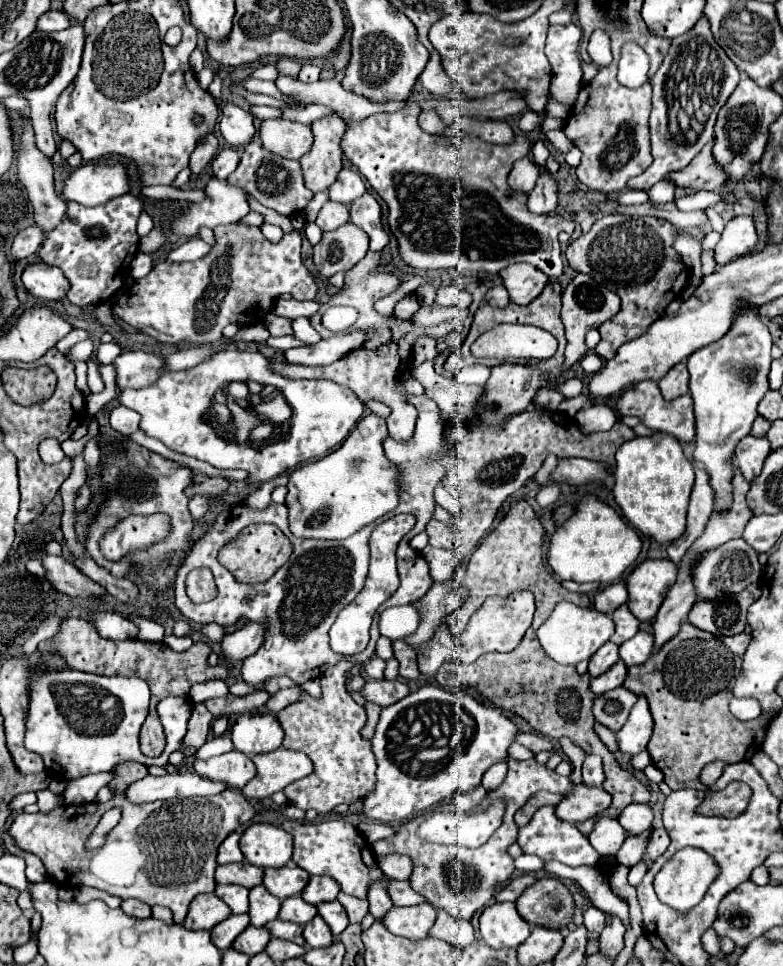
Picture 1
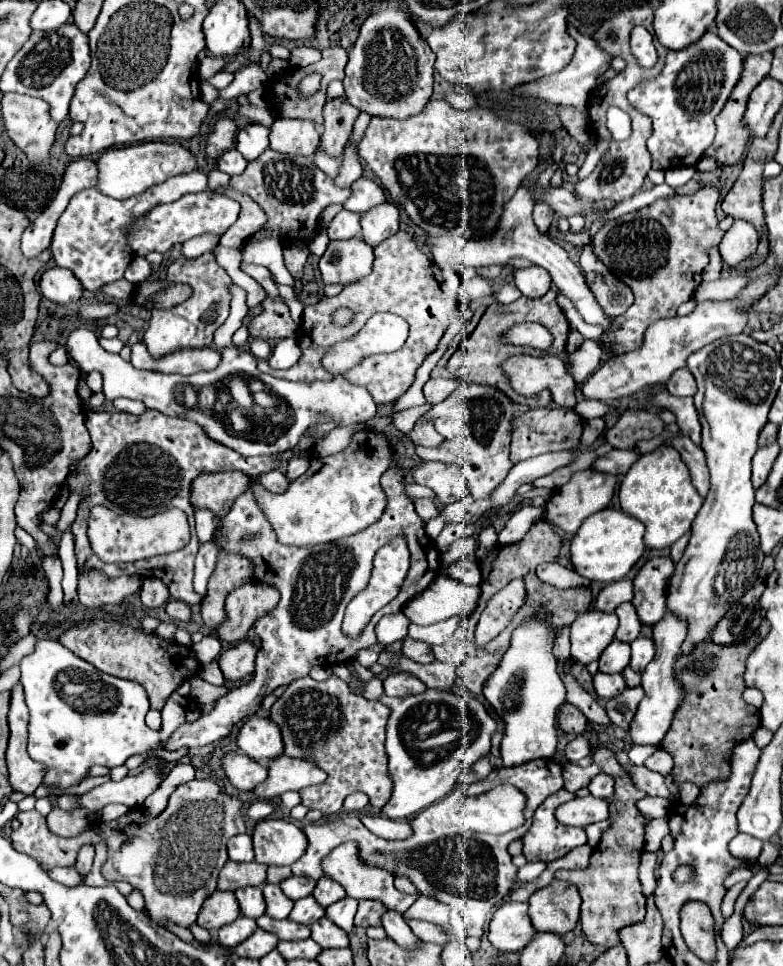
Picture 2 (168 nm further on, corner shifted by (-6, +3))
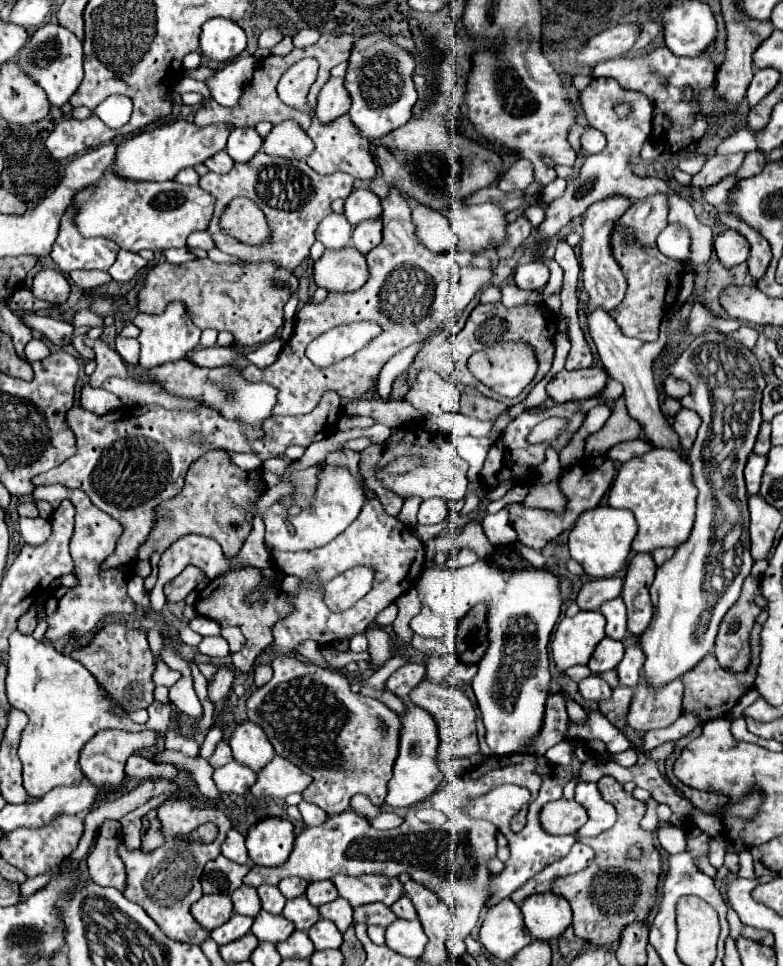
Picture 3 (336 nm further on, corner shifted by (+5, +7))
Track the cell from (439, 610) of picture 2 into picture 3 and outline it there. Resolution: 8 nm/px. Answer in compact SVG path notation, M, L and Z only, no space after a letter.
M478 561L468 567L460 569L442 569L442 567L428 567L424 569L418 581L418 597L422 605L428 605L434 613L448 617L448 619L462 619L472 605L484 601L490 607L488 613L488 641L490 647L486 657L478 663L478 673L472 679L472 689L478 699L478 707L482 711L482 721L486 725L486 743L494 755L511 755L520 753L524 746L529 746L532 737L536 737L542 729L546 699L550 695L550 671L548 671L548 639L552 627L560 617L560 591L558 579L550 571L516 571L504 573L492 567L486 561Z

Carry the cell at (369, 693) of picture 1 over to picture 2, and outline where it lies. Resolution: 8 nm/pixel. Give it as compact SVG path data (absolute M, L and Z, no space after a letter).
M401 671L387 675L385 681L383 681L383 687L385 687L385 693L391 695L391 697L419 695L427 689L425 683L419 677L413 677L411 673L401 673Z

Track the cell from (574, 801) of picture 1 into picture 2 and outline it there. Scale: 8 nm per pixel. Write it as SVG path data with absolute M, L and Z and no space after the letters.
M575 797L557 807L555 817L569 827L587 827L591 823L603 821L609 817L609 803L599 801L597 797Z

